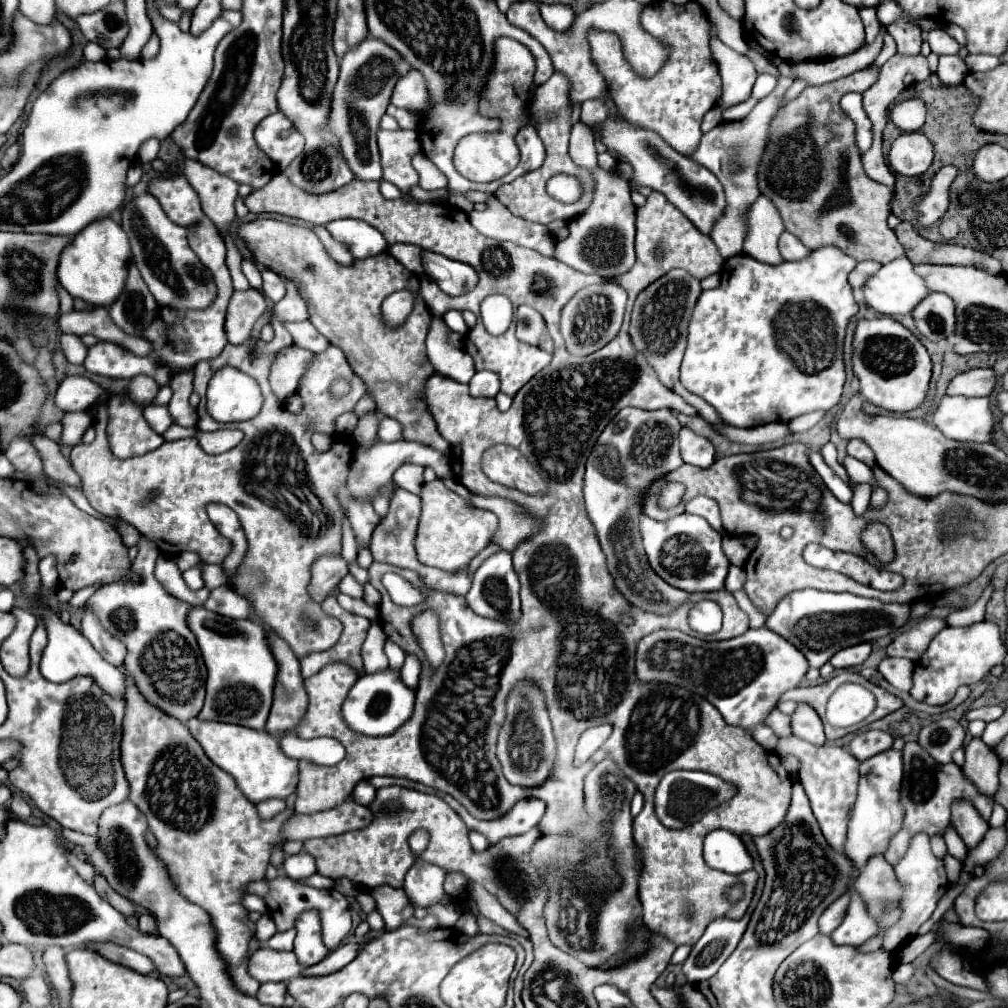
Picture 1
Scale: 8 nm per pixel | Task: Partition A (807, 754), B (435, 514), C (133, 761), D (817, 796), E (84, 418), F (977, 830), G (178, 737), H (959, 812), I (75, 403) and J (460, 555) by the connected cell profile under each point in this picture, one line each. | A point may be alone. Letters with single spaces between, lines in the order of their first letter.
A D
B J
C G
E
F H
I

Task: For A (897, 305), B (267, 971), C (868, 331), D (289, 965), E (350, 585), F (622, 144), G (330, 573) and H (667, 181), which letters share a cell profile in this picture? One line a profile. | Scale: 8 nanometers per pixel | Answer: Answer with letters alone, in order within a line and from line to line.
A
B D
C
E
F H
G

